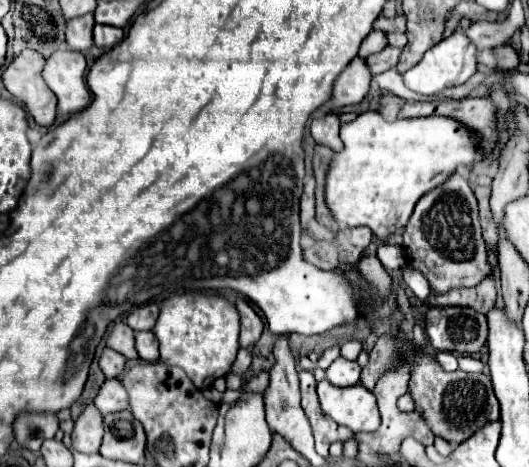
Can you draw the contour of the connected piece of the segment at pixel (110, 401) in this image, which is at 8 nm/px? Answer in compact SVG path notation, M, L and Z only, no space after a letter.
M117 378L105 380L105 384L101 386L101 390L95 398L95 406L101 410L101 414L111 414L111 412L125 410L125 408L129 408L127 390L123 388L123 384Z

